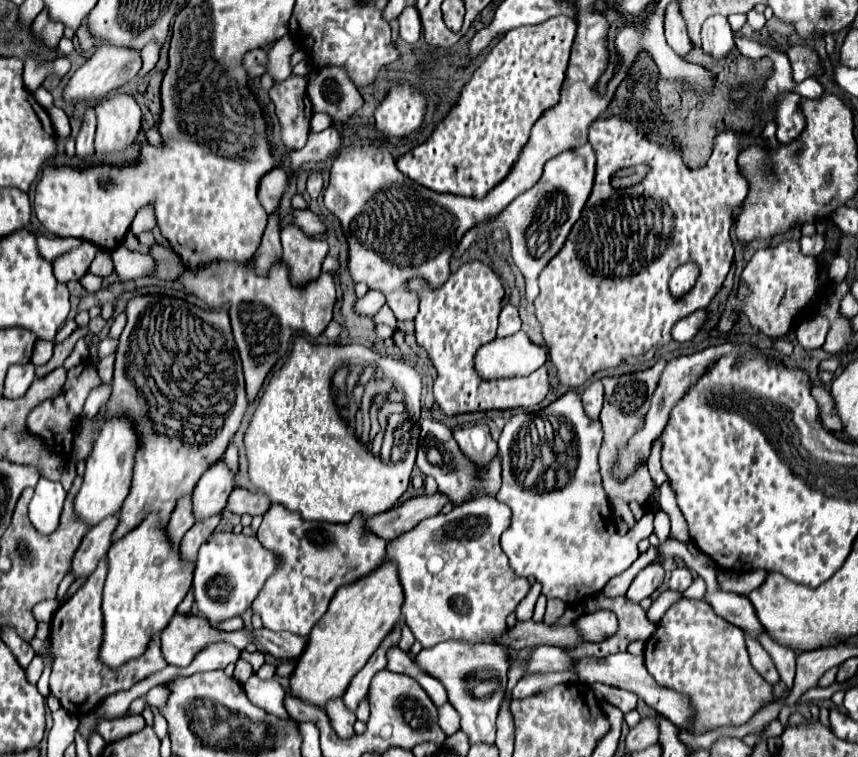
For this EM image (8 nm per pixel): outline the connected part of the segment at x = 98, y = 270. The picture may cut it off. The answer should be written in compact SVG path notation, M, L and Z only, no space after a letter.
M97 254L95 260L93 260L91 266L89 266L89 272L107 278L107 276L113 272L113 260L111 260L107 254Z

